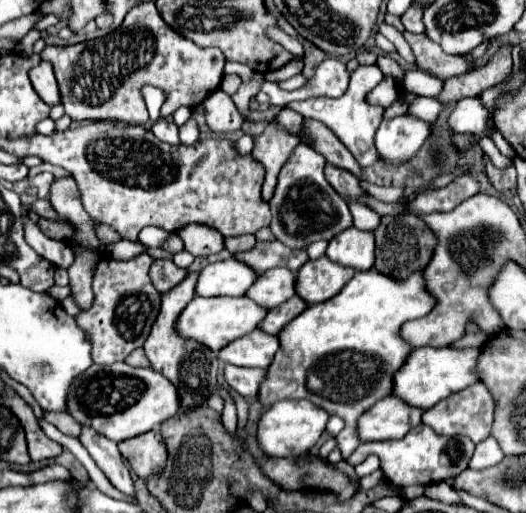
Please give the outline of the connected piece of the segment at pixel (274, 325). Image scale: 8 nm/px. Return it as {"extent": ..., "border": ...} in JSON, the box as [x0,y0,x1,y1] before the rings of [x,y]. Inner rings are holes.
{"extent":[260,296,306,334],"border":[[[292,296],[290,300],[286,300],[284,304],[276,306],[274,310],[268,310],[266,318],[260,322],[260,330],[264,330],[266,334],[278,334],[292,318],[296,318],[302,310],[306,308],[306,302],[302,302],[298,296]]]}

